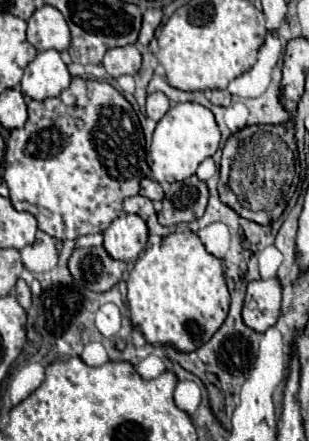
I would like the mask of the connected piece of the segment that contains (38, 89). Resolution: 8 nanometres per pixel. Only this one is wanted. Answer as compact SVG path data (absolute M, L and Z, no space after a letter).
M49 49L39 51L37 57L27 65L25 75L21 79L21 91L31 99L41 101L57 97L69 87L69 83L71 75L67 71L67 65L55 49Z

